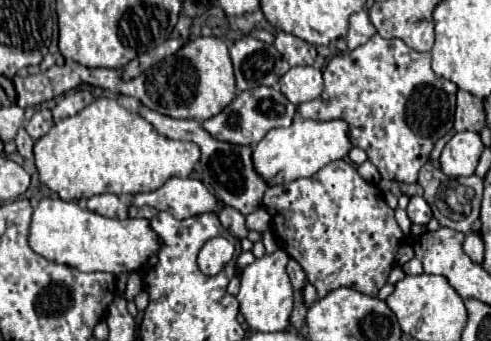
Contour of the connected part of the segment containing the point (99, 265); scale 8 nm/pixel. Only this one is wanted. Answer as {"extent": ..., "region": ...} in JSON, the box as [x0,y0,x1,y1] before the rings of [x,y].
{"extent":[29,197,159,275],"region":[[[43,197],[31,217],[29,247],[59,265],[69,265],[85,273],[107,271],[117,275],[139,269],[149,259],[149,255],[157,253],[159,239],[149,227],[147,219],[109,219],[81,209],[75,201]]]}

